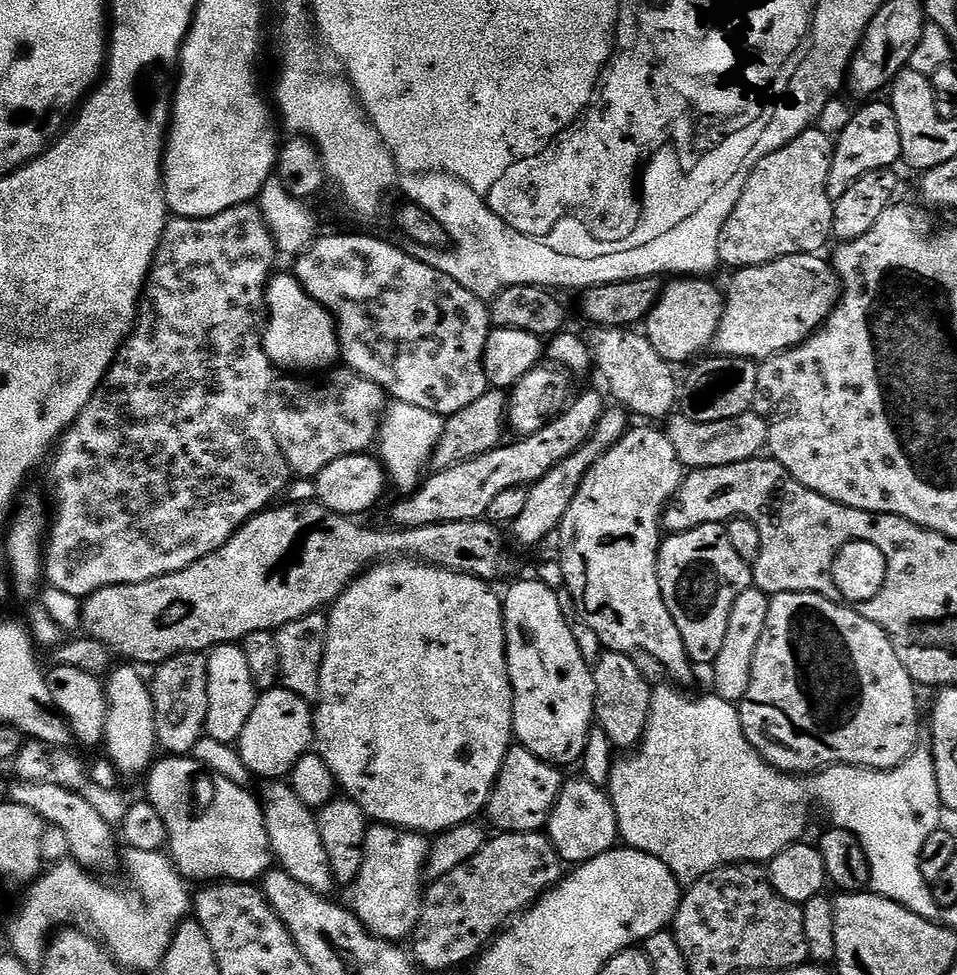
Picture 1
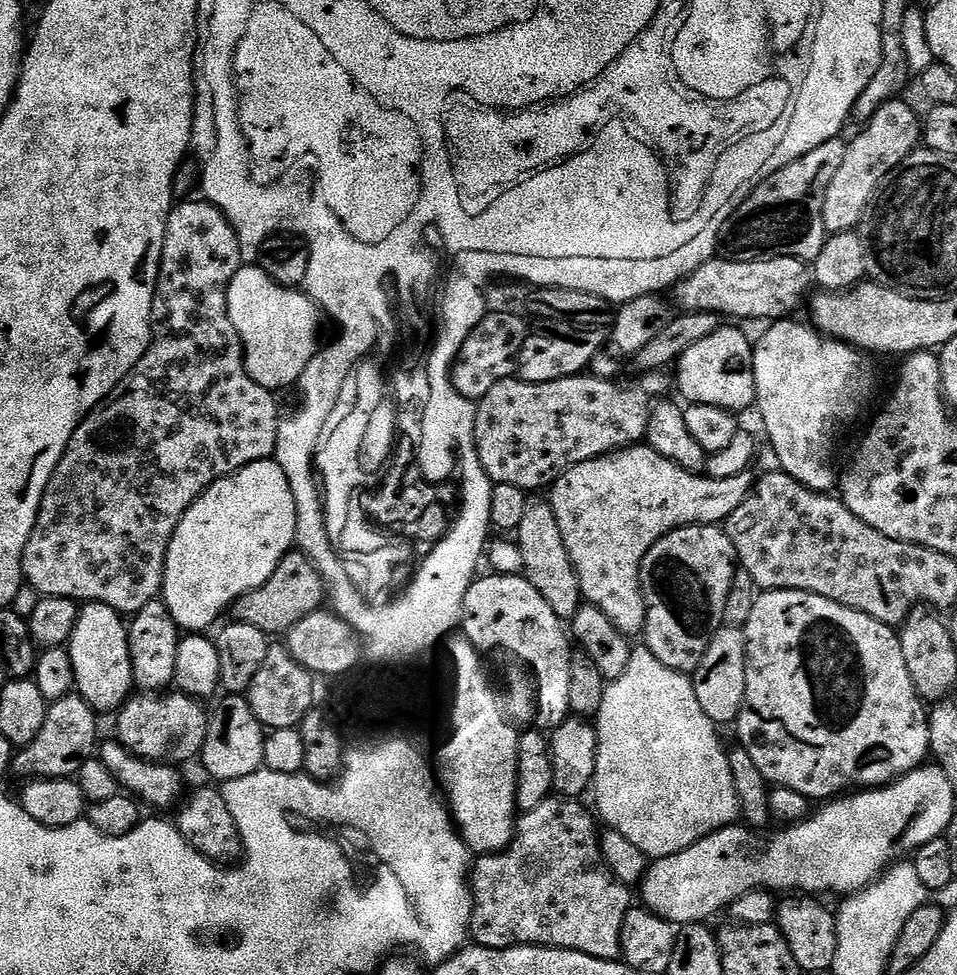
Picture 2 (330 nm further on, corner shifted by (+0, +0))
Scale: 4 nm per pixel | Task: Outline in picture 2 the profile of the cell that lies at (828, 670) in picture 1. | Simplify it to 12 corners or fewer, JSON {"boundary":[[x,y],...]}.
{"boundary":[[757,595],[734,725],[828,802],[929,759],[893,625]]}

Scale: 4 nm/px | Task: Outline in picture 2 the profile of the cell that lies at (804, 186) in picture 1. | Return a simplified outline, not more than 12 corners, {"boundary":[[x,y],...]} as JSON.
{"boundary":[[848,146],[782,166],[736,207],[723,259],[814,262]]}

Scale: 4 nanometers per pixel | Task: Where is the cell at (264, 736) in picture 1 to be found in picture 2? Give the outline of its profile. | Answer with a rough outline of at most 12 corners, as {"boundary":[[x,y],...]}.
{"boundary":[[247,699],[211,713],[202,753],[216,782],[260,771],[266,729]]}

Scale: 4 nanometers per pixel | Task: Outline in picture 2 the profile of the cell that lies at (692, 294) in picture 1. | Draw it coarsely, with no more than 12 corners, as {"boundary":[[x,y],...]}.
{"boundary":[[722,326],[675,365],[688,404],[756,402],[744,332]]}

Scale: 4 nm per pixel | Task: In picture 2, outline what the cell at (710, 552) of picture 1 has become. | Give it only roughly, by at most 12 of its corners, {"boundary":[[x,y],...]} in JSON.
{"boundary":[[675,528],[648,551],[642,640],[696,671],[737,571],[727,531]]}

